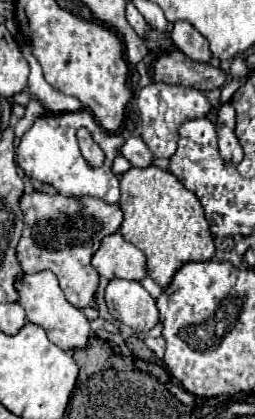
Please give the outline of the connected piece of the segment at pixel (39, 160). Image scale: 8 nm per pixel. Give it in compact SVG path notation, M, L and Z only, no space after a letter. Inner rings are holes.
M88 109L76 111L76 113L62 113L62 117L46 115L44 119L36 119L34 125L20 139L20 145L16 151L16 163L28 177L50 183L60 195L66 195L66 197L90 195L90 197L98 197L106 203L116 203L120 197L120 181L112 173L112 161L118 155L118 145L122 145L122 141L124 141L124 137L120 133L104 131ZM80 127L86 127L92 133L92 139L104 151L102 167L90 167L82 159L82 153L80 153L80 147L76 141L76 131Z

